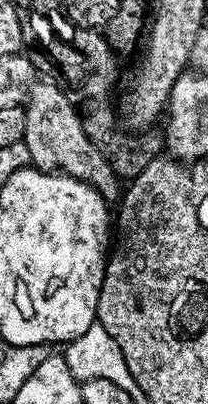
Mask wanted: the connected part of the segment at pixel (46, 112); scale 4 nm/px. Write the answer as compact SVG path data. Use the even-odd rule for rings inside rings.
M37 80L27 89L25 111L25 139L27 160L31 166L46 173L62 172L80 182L86 182L97 191L107 203L121 198L122 183L104 155L88 139L83 131L78 111L70 97L59 85Z

